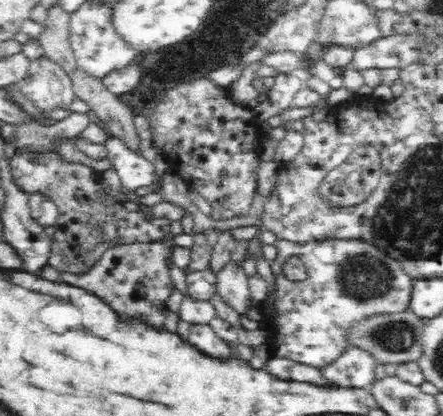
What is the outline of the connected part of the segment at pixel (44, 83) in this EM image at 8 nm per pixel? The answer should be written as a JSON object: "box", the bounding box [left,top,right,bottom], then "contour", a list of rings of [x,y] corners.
{"box":[17,55,76,109],"contour":[[[44,55],[31,60],[27,76],[17,84],[35,108],[67,109],[76,97],[70,76]]]}

